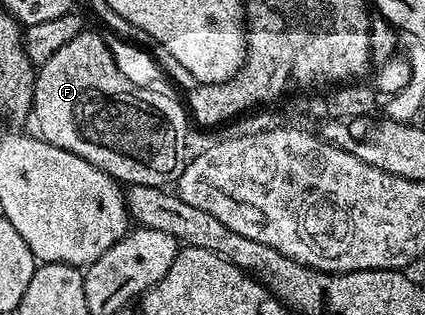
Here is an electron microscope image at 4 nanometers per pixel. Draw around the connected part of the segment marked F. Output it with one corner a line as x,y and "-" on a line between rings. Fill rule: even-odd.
85,31
80,33
74,39
70,39
64,47
58,50
55,55
50,55
50,59
46,59
46,63
39,66
35,70
34,80
32,83
32,108
30,110
31,120
36,120
35,132
38,134
40,140
48,141
54,147
62,147
62,151
70,151
74,155
78,155
82,159
86,159
90,163
94,163
94,167
98,167
102,171
106,171
112,176
115,181
123,183
125,186
129,185
159,185
161,187
168,187
173,184
173,174
177,172
178,164
176,160
180,157
180,148
183,147
184,141
180,136
187,131
190,126
190,117
186,112
185,106
180,101
174,103
169,101
168,97
161,97
159,93
144,92
141,87
135,83
130,83
125,75
119,71
114,56
107,49
103,36
98,32
91,33

